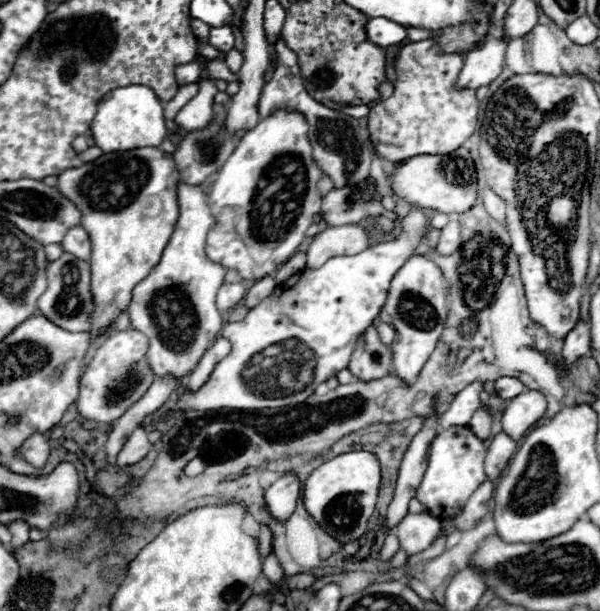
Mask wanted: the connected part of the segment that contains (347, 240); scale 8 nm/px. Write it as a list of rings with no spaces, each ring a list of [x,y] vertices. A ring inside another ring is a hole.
[[[349,223],[339,227],[327,227],[313,237],[307,251],[307,267],[315,269],[323,261],[337,255],[355,255],[369,247],[369,229],[361,223]]]

